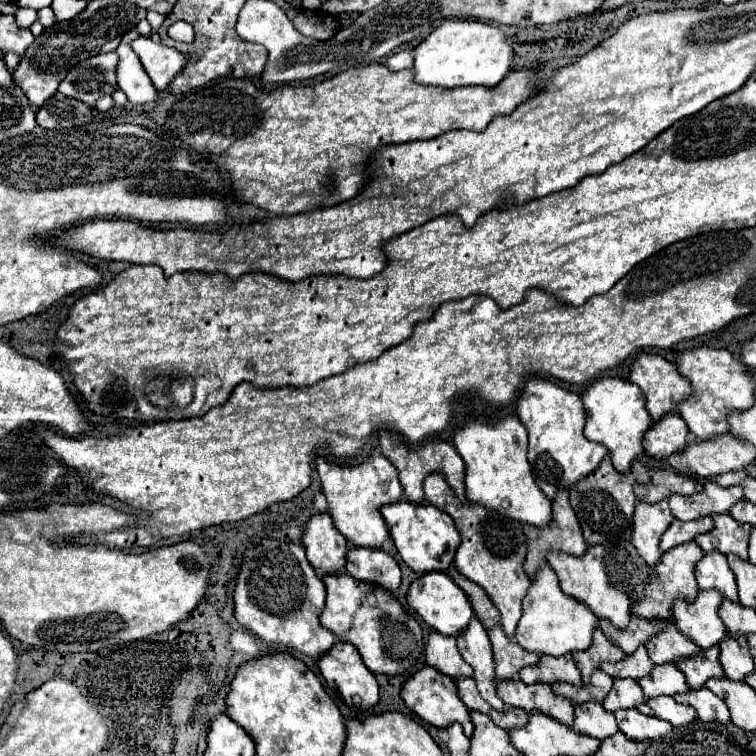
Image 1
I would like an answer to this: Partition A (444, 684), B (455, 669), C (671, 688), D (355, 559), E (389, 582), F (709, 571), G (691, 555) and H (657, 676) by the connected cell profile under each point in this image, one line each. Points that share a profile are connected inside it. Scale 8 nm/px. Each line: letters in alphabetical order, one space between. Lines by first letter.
A
B
C H
D E
F
G

